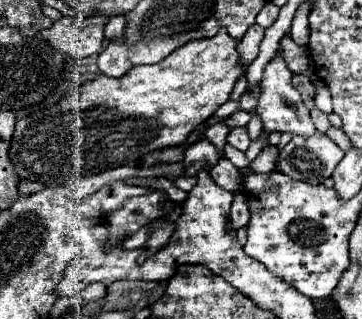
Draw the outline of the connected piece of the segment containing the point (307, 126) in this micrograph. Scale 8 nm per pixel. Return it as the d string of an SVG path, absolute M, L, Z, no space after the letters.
M279 54L265 66L265 74L263 74L263 80L261 80L259 104L255 108L255 114L261 116L265 134L271 134L275 130L291 132L291 134L297 134L297 136L319 134L319 130L315 128L315 124L313 124L313 120L309 116L307 106L301 100L301 94L291 84L291 70L287 68L287 64L283 62L283 58Z

